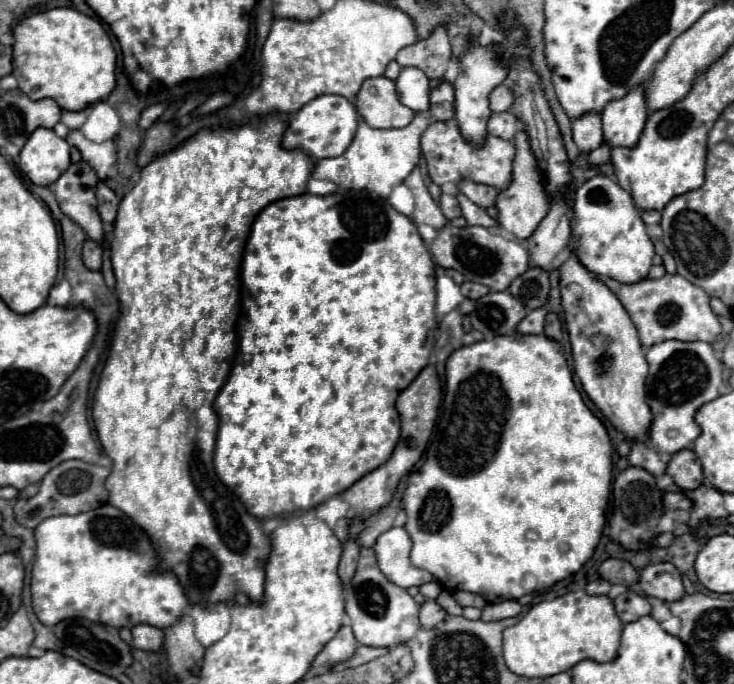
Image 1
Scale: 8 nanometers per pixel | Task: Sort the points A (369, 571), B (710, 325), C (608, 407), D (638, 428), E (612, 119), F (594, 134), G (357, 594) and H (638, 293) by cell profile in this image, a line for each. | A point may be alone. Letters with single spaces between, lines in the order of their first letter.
A G
B H
C D
E
F

